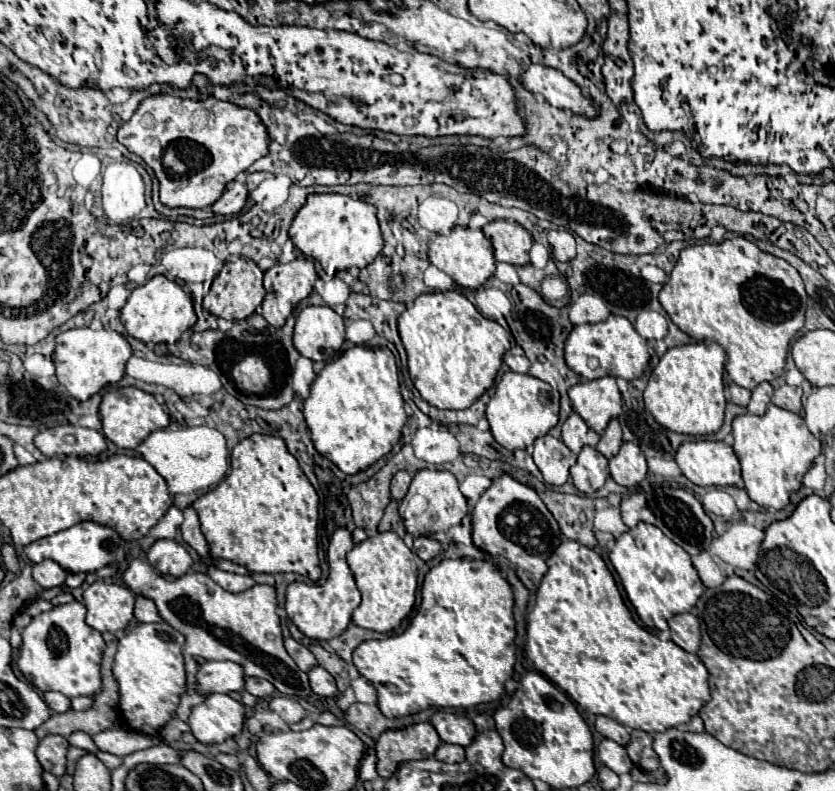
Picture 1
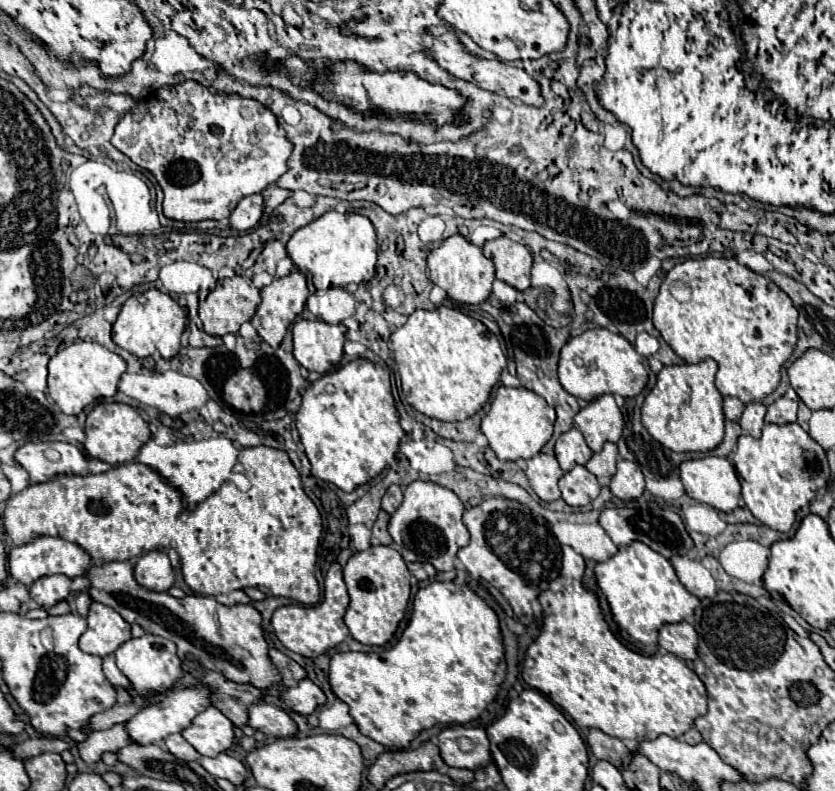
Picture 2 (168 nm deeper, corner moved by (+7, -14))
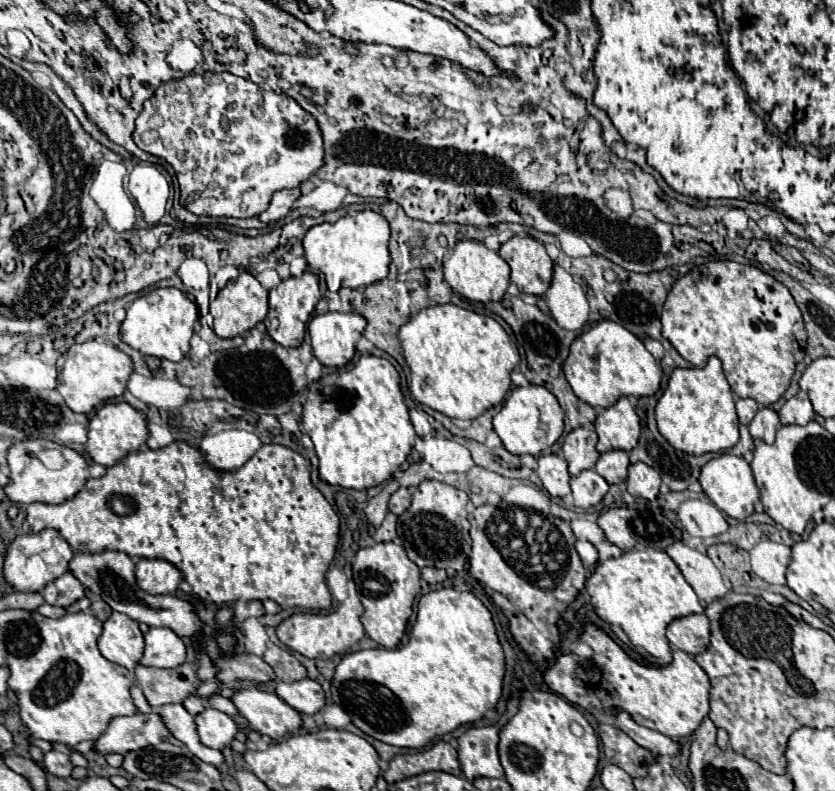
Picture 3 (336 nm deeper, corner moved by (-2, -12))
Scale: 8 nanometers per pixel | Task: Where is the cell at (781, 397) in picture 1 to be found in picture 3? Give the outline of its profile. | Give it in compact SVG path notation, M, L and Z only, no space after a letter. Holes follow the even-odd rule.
M794 396L794 398L786 400L786 404L778 412L778 416L780 416L782 424L800 424L800 426L804 426L814 418L814 410L812 410L810 400Z

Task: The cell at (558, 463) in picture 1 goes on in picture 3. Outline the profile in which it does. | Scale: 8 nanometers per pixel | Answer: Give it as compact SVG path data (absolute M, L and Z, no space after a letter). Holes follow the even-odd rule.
M558 454L540 456L536 474L550 496L564 498L566 494L570 494L570 474L568 474L566 460L562 456Z

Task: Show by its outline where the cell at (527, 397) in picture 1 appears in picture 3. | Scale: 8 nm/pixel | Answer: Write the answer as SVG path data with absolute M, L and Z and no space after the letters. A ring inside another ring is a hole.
M530 384L526 388L514 388L506 398L502 410L494 416L494 430L500 436L504 448L516 456L540 454L550 448L564 432L564 410L556 396L544 386Z

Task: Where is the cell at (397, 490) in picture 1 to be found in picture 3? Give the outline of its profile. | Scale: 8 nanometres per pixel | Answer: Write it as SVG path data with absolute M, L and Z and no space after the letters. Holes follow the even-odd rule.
M398 488L398 490L396 490L392 496L390 496L388 508L390 508L390 512L392 512L392 514L400 516L400 514L404 514L404 512L408 510L410 500L412 500L410 490L408 490L408 488Z

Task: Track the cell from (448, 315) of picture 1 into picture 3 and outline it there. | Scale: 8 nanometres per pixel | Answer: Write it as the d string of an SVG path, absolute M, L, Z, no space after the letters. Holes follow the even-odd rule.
M454 304L422 308L400 328L400 344L410 366L410 392L422 404L448 418L474 420L498 406L510 390L510 372L520 364L520 354L506 330L490 316L464 310Z

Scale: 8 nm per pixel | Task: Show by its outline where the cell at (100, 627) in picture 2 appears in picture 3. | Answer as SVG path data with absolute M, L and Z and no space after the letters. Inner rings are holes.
M112 612L112 616L104 622L98 648L106 660L134 670L144 650L144 636L138 628L138 622L122 612Z

